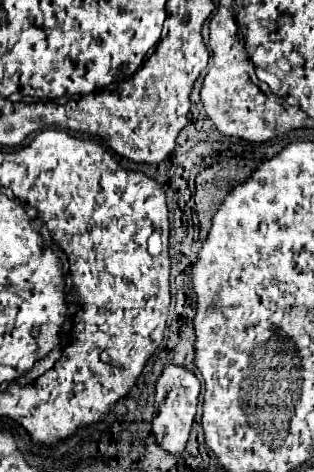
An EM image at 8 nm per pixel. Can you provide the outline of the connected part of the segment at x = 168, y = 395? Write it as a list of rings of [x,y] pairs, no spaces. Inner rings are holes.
[[[168,365],[162,373],[162,377],[156,383],[156,413],[152,421],[152,431],[156,437],[156,443],[172,453],[172,455],[182,455],[186,449],[186,441],[194,423],[196,415],[196,405],[198,405],[198,393],[200,393],[200,381],[186,369],[178,365]]]

